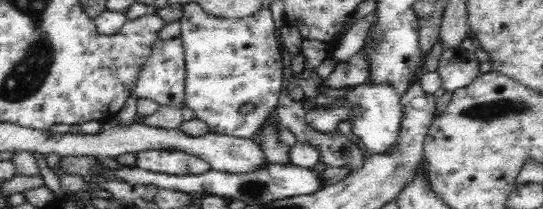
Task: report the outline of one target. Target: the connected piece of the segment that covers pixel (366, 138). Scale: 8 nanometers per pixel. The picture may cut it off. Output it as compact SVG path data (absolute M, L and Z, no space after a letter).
M356 84L356 90L346 96L346 100L360 106L360 116L351 119L353 138L373 154L389 153L397 143L397 136L402 128L403 108L401 96L390 85Z

